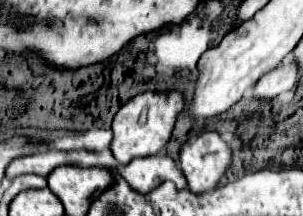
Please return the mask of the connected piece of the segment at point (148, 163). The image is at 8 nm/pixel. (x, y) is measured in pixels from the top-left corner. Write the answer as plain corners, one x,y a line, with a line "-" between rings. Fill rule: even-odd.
169,155
133,159
127,165
119,167
117,171
139,193
147,193
147,191
159,187
163,181
173,181
177,185
177,189
187,187
187,181
185,181
181,169

